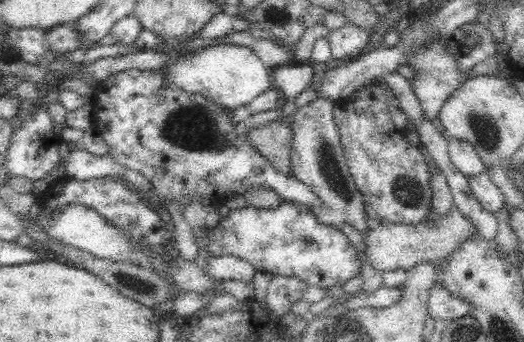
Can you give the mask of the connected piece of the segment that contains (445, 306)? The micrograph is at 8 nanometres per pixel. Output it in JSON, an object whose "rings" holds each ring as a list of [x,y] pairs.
{"rings":[[[439,281],[433,284],[428,301],[428,315],[435,320],[457,320],[469,316],[472,309],[467,300],[447,294]]]}

